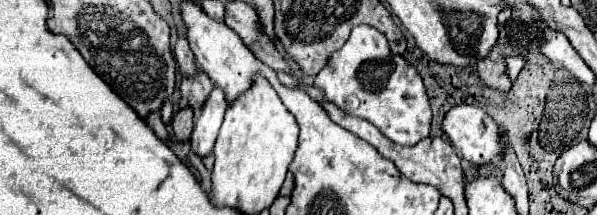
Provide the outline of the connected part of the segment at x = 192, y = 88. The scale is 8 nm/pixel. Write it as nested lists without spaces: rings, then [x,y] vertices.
[[[201,70],[199,74],[191,76],[191,78],[183,78],[181,80],[181,96],[185,96],[189,100],[189,106],[199,112],[203,108],[203,102],[207,100],[209,92],[213,90],[213,82],[207,78],[207,74]]]

